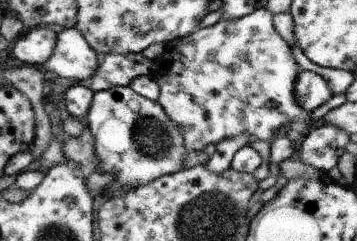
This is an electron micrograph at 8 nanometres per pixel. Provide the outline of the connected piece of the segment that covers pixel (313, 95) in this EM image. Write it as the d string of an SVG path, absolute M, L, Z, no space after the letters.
M300 70L294 81L295 100L304 110L312 112L328 102L333 94L328 83L318 73Z

